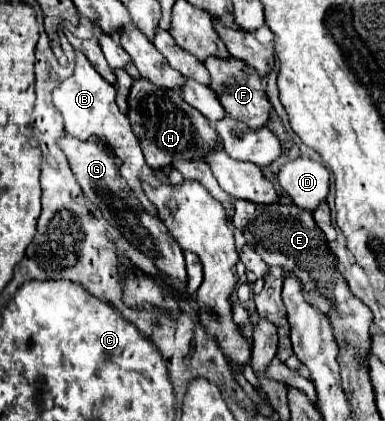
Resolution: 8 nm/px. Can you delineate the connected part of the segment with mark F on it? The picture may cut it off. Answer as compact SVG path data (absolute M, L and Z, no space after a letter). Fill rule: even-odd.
M208 57L204 61L208 73L210 73L210 89L216 93L218 101L222 103L226 115L240 119L244 123L248 123L252 129L258 129L266 123L268 113L272 109L268 97L266 97L266 81L256 73L254 67L250 67L248 63L236 59L236 57Z

